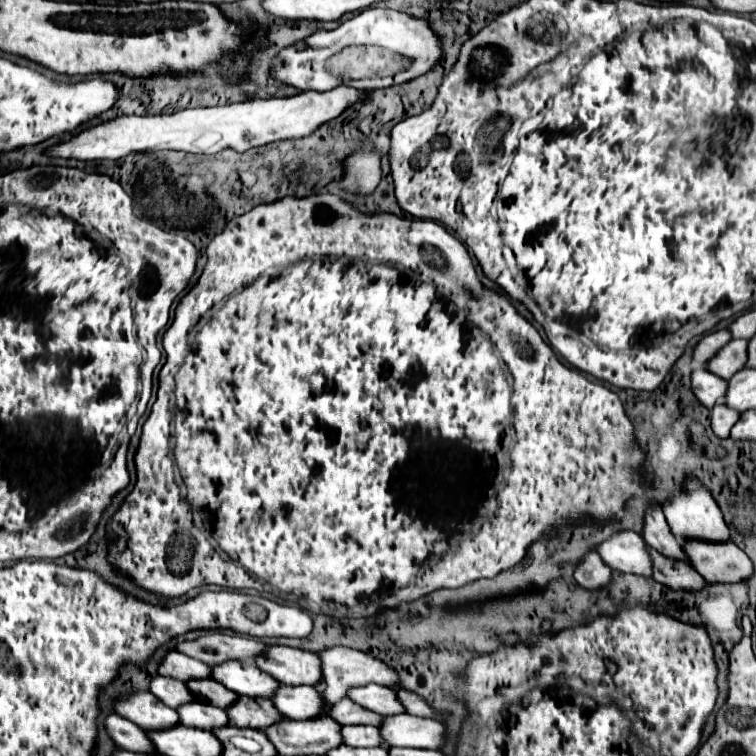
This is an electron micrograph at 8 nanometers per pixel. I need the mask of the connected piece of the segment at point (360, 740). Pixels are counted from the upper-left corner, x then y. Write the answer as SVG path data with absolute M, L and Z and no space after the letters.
M343 725L341 739L351 747L379 747L377 743L377 727L373 725Z

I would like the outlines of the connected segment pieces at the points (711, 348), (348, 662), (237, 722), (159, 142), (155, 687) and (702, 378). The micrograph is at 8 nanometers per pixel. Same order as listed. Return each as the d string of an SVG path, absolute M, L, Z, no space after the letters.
M721 329L721 331L713 331L713 333L707 333L693 349L693 365L701 367L705 363L705 359L709 359L717 349L721 349L727 341L731 339L729 331Z
M329 647L329 649L319 651L317 655L321 659L321 671L323 671L323 679L327 683L327 689L321 695L327 709L345 697L345 687L361 687L361 685L369 685L369 683L391 687L393 683L397 683L395 671L389 671L389 667L385 667L385 663L377 663L377 659L373 659L371 655L365 655L361 651L355 651L349 647Z
M239 695L237 701L231 707L227 707L225 711L227 711L229 725L259 729L259 731L261 731L261 727L269 727L269 723L275 723L277 719L281 719L281 715L277 715L277 709L273 707L273 703L263 697Z
M335 87L331 91L303 91L293 97L281 99L247 99L241 103L229 103L219 107L183 109L173 115L145 115L145 117L117 117L113 121L89 127L69 141L51 147L51 157L73 157L81 161L93 159L121 159L131 153L147 153L159 149L179 149L187 153L219 153L223 149L247 151L253 147L269 145L281 139L297 139L313 133L321 123L341 115L345 107L363 99L365 93L353 87Z
M155 677L149 683L149 691L167 707L173 707L173 709L179 707L181 703L193 701L193 695L189 695L189 689L185 687L185 683L171 677Z
M693 369L693 373L691 373L693 395L707 409L711 409L717 401L721 401L725 397L725 383L727 381L717 379L717 375L713 375L705 369Z

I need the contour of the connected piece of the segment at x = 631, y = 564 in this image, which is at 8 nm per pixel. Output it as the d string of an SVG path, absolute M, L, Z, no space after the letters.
M615 531L609 539L601 541L595 551L601 555L603 563L607 563L615 571L635 573L635 575L651 575L649 571L649 555L645 551L645 541L635 531Z

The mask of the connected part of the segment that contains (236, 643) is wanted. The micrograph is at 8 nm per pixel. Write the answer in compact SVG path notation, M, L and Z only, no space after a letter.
M207 631L205 635L191 639L191 641L181 641L177 643L177 651L199 659L207 665L211 663L221 663L225 659L249 659L261 651L263 641L245 637L245 635L227 635L219 631Z

